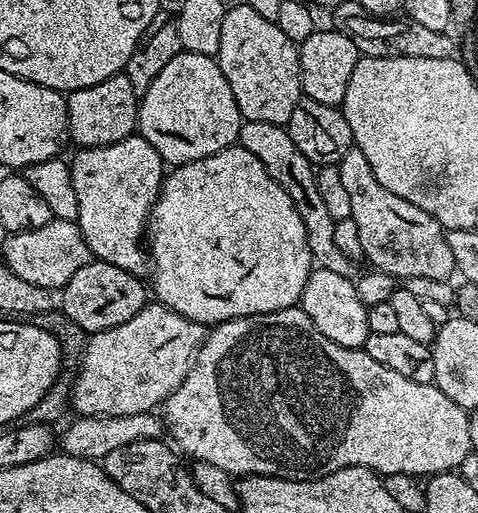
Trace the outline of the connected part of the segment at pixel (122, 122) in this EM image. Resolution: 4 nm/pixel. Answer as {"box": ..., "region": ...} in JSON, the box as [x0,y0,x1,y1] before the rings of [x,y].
{"box":[67,74,140,148],"region":[[[126,74],[110,76],[97,86],[85,86],[67,96],[67,135],[79,148],[96,148],[136,135],[140,97]]]}

